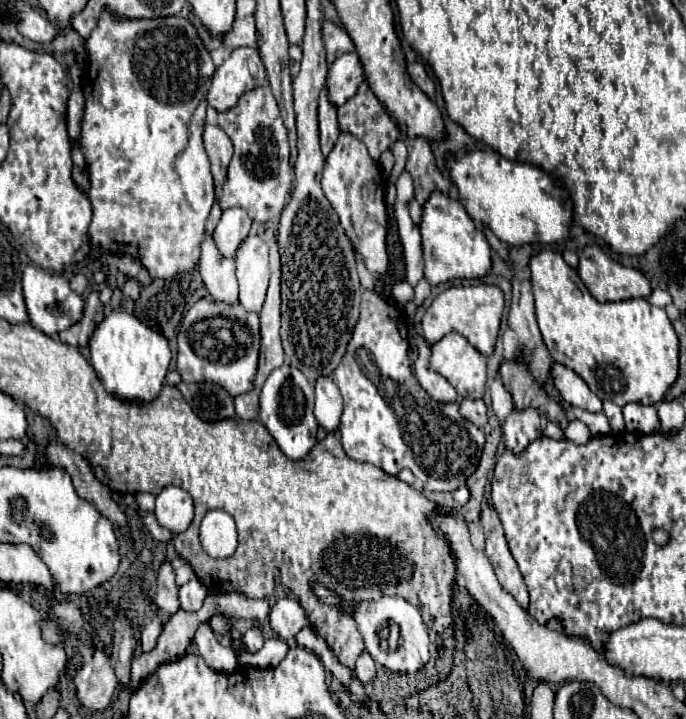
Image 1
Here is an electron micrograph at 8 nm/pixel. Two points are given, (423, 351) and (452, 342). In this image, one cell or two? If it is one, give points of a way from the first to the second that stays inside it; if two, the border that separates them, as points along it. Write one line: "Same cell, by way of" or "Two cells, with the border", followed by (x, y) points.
Two cells, with the border (430, 346), (431, 367), (455, 387), (459, 394), (459, 399)

